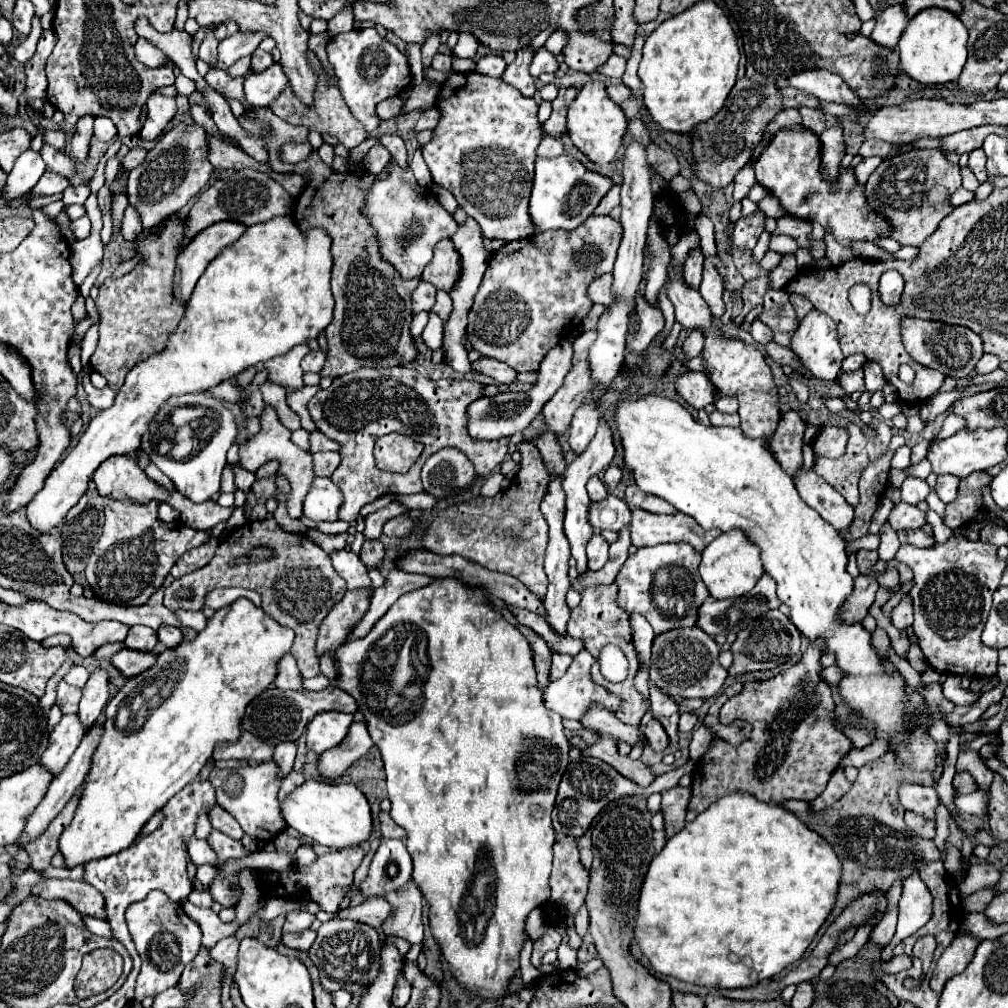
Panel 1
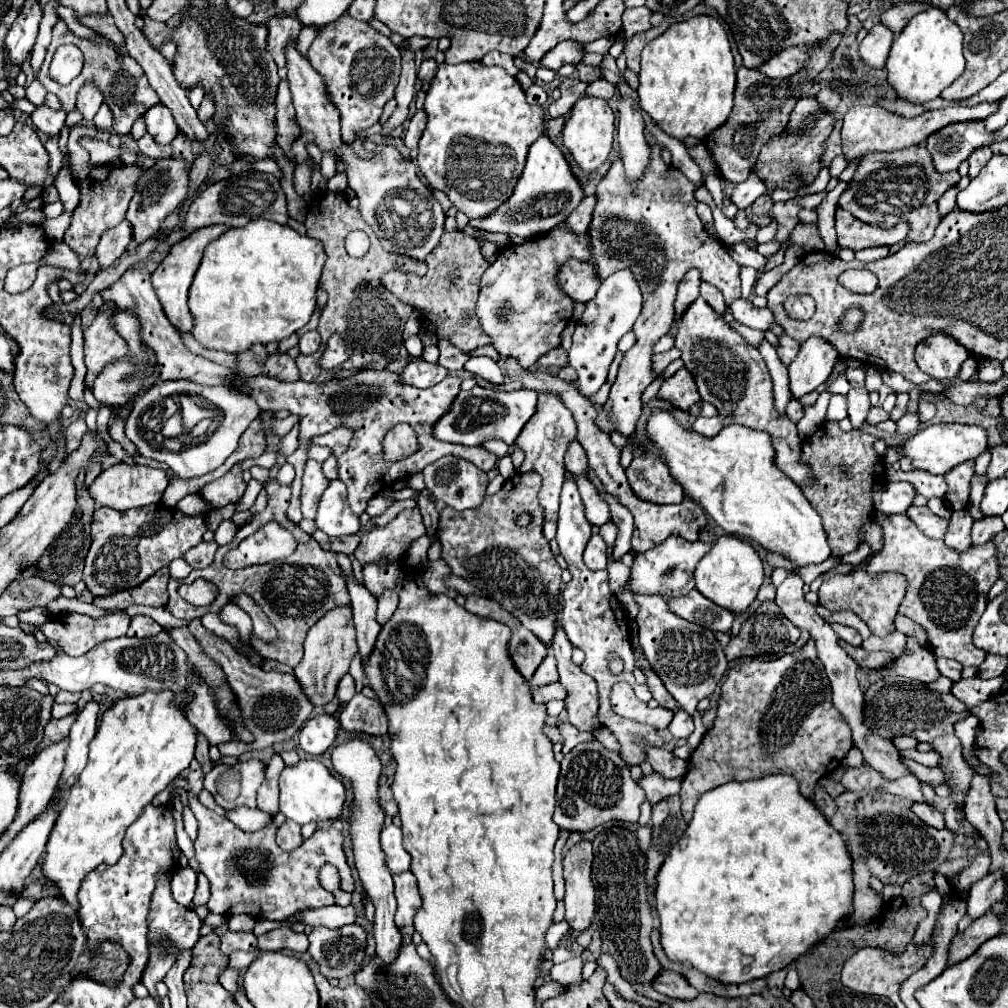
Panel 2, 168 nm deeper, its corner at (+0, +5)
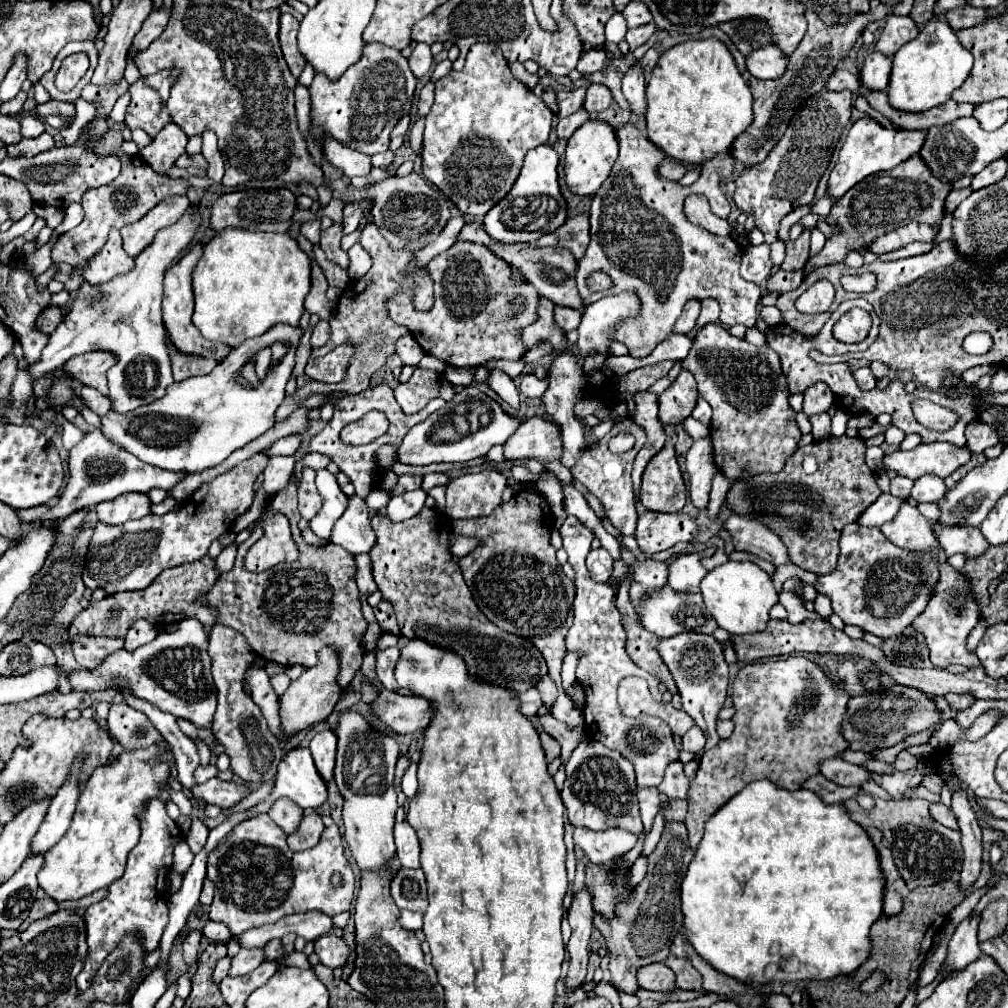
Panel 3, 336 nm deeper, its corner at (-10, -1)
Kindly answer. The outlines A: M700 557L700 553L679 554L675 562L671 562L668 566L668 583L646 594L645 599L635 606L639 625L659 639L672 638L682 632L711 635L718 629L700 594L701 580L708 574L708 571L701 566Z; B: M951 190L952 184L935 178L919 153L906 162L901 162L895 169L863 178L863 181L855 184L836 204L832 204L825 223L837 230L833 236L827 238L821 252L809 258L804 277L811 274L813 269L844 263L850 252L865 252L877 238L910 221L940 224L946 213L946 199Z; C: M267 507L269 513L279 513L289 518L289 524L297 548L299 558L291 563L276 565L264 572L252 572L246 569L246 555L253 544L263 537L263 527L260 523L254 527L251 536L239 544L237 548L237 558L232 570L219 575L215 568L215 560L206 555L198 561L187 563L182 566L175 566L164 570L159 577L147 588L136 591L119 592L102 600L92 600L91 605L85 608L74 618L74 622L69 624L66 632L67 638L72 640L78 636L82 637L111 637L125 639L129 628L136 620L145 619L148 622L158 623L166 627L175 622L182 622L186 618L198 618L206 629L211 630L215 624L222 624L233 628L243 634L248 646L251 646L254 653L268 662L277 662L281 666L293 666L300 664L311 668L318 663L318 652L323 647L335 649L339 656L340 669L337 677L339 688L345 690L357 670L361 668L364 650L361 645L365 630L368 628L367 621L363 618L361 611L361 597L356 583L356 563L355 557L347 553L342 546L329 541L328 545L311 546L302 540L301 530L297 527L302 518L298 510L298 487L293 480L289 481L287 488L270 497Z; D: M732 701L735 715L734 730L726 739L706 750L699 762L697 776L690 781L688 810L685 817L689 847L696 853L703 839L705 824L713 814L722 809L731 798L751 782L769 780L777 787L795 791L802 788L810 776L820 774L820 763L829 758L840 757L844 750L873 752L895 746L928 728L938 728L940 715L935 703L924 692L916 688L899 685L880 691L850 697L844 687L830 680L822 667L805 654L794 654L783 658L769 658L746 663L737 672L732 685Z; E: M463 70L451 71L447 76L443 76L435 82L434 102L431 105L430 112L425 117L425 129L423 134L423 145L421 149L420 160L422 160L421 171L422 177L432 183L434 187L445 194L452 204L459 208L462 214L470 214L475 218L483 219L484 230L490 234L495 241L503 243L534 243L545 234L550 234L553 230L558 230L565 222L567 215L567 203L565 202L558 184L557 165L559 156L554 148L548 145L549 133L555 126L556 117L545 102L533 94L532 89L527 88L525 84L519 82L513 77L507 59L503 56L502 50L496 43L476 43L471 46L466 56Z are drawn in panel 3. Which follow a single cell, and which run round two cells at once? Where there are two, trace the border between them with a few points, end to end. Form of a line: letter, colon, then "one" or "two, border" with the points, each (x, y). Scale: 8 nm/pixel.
A: two, border (667, 584), (680, 592), (699, 593)
B: one
C: two, border (220, 575), (199, 599), (215, 609), (217, 612), (216, 621), (218, 623)
D: two, border (849, 696), (840, 726), (841, 734), (849, 748)
E: two, border (546, 144), (539, 144), (524, 155), (521, 169), (514, 179), (511, 188), (483, 219)

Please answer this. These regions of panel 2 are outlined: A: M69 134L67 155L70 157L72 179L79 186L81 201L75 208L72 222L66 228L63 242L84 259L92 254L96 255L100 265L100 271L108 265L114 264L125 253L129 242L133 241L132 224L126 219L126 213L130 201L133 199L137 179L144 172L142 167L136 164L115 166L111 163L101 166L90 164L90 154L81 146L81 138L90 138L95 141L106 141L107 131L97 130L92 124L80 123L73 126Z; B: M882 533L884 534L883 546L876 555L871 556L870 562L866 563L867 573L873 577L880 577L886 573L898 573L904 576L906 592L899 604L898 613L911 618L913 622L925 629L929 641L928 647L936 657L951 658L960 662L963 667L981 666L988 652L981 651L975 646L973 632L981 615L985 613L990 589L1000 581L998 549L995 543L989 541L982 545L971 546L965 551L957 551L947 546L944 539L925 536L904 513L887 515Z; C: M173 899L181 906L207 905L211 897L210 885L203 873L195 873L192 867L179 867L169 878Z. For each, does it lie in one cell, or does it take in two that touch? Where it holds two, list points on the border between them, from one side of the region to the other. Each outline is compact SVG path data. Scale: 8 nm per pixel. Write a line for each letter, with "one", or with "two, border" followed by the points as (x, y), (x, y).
A: two, border (125, 219), (114, 227), (109, 228), (100, 237), (93, 253)
B: one
C: two, border (197, 873), (195, 890), (191, 900), (192, 904)

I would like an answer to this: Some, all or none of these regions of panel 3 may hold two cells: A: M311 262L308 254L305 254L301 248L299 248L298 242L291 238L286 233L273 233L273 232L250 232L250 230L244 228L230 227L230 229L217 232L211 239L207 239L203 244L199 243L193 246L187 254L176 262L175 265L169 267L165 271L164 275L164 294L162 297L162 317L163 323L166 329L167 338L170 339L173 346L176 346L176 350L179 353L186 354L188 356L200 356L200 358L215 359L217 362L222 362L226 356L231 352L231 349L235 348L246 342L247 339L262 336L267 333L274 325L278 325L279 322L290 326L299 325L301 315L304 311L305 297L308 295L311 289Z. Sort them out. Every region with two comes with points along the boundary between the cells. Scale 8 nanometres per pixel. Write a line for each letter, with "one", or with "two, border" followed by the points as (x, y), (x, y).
A: two, border (202, 244), (201, 254), (191, 272), (191, 321), (205, 338), (222, 341), (231, 348)

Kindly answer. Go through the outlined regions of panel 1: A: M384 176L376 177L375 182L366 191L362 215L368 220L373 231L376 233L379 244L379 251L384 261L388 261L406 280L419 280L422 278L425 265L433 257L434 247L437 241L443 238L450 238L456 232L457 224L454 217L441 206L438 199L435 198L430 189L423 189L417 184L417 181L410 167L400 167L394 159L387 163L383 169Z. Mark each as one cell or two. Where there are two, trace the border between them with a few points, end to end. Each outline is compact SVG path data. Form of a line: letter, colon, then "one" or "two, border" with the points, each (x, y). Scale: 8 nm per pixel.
A: one

